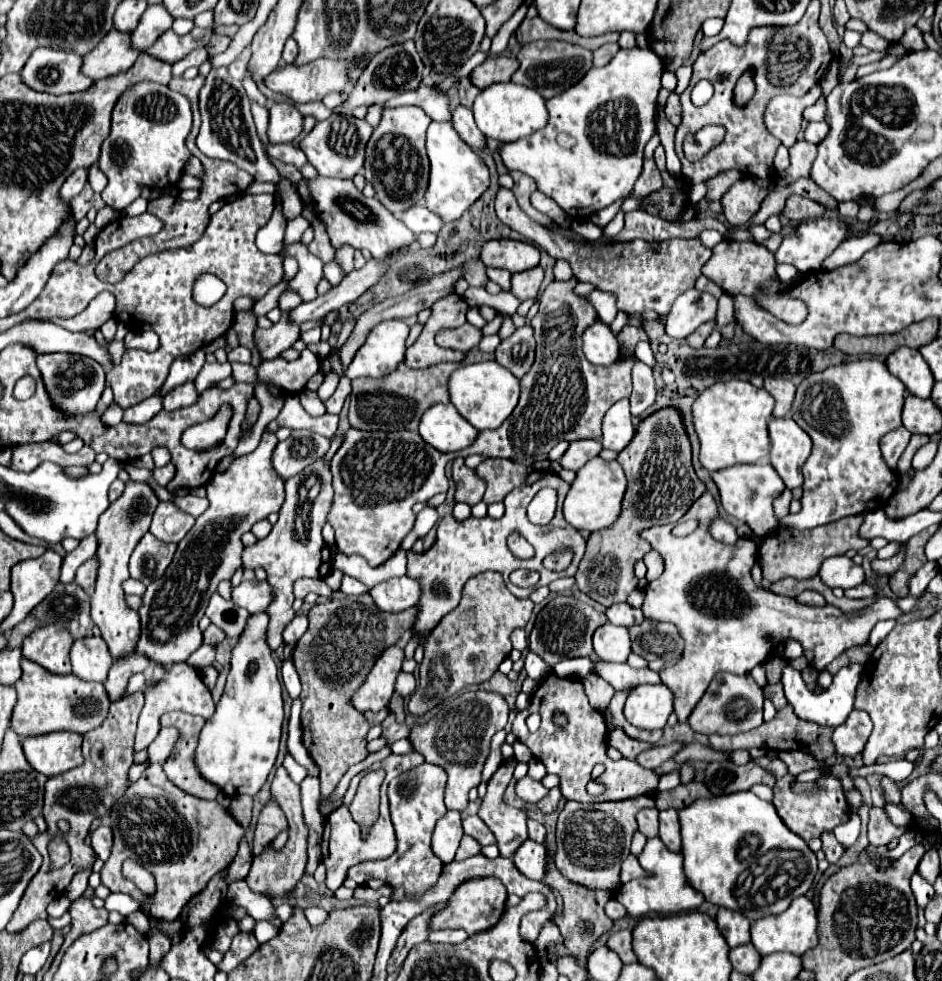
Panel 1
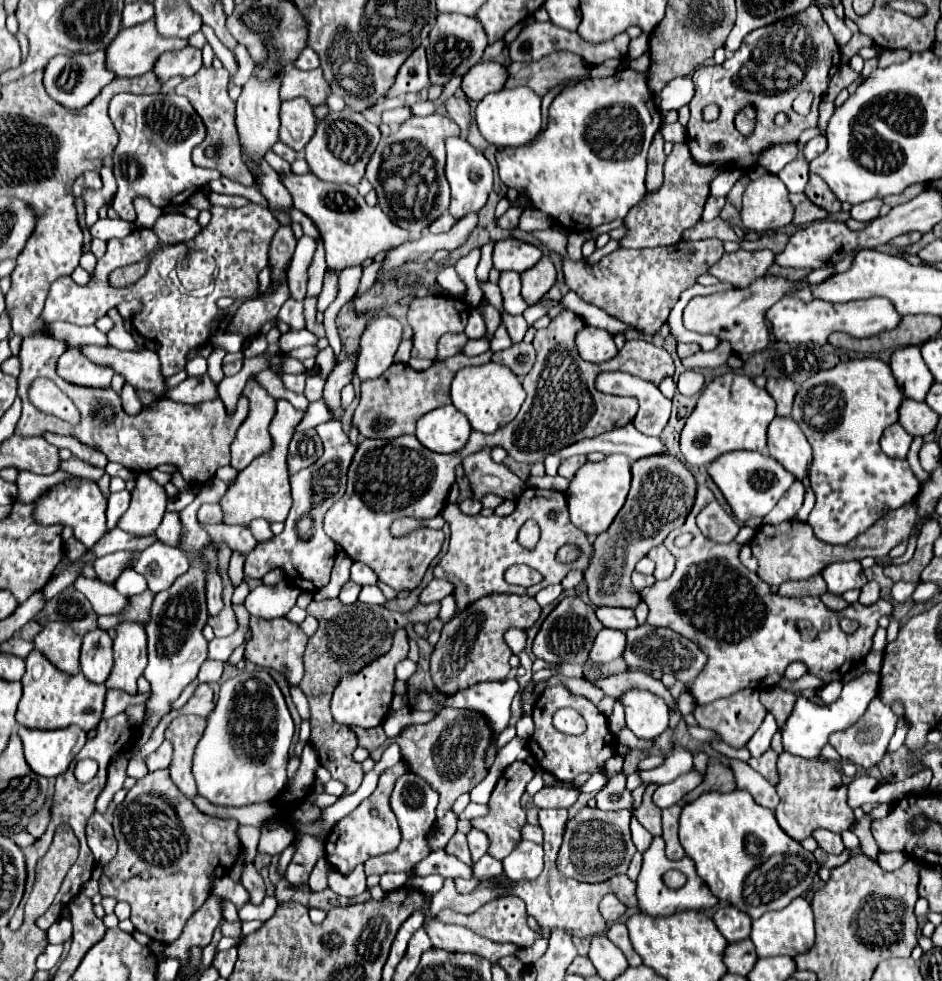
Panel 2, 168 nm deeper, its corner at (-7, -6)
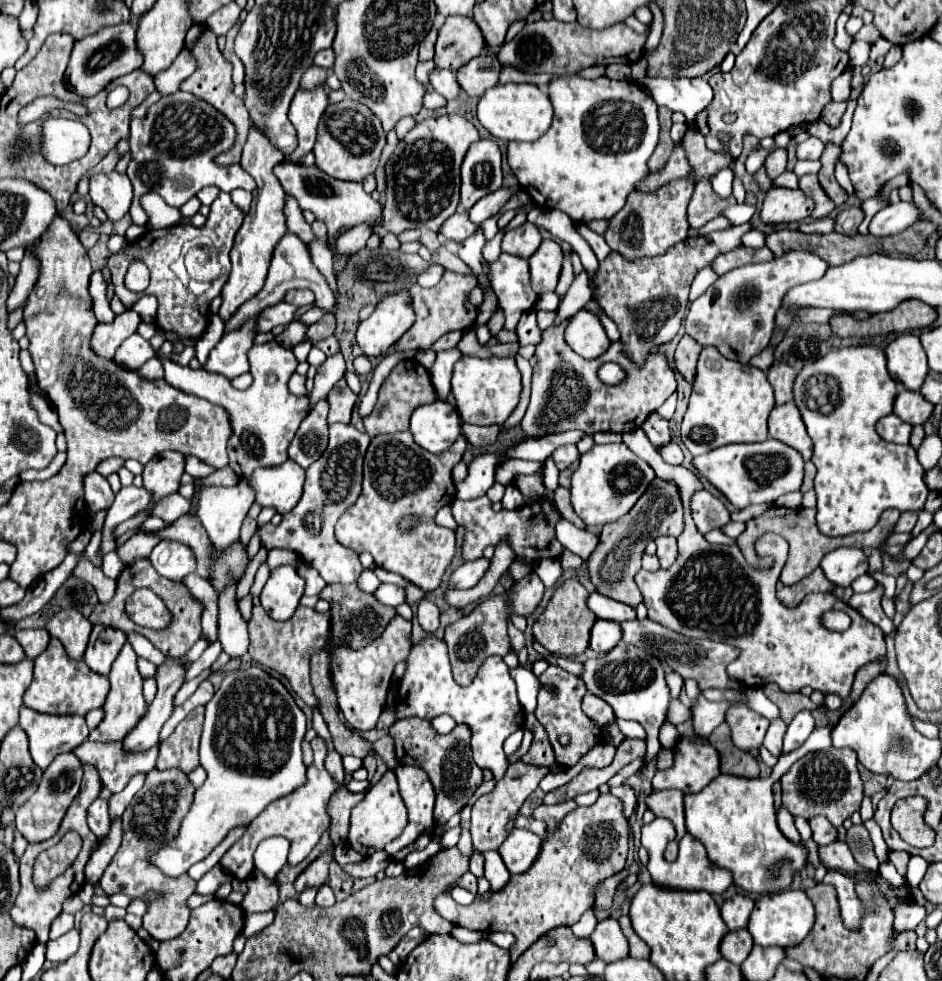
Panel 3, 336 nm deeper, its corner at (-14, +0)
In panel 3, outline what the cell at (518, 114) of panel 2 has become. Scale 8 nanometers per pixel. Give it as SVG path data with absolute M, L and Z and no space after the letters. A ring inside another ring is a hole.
M505 84L489 88L479 100L477 108L479 122L491 132L491 136L499 140L537 140L547 132L553 118L553 106L549 96L543 94L535 84Z

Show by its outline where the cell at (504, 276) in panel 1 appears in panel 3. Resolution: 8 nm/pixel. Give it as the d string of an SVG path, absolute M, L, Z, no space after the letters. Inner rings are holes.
M501 254L489 264L489 282L505 314L505 328L515 330L521 314L531 310L539 298L529 282L527 260L513 254Z

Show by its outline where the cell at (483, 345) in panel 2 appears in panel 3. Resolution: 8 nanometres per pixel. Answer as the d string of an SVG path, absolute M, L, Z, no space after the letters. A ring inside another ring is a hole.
M443 350L437 354L437 360L433 364L433 368L429 370L431 374L431 382L435 388L435 394L439 396L439 400L447 400L449 398L449 386L451 386L451 370L455 366L455 362L461 358L461 352L453 350Z

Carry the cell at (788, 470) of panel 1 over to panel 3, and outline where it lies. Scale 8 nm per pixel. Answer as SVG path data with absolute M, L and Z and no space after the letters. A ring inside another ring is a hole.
M793 402L775 406L769 414L769 436L795 448L805 460L811 460L813 444L801 420L801 414Z

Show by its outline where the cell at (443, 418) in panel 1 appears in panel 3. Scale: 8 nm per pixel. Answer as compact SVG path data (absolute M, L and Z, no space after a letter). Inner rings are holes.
M431 402L415 408L411 414L409 432L415 444L427 452L439 454L447 450L461 434L461 420L449 402Z

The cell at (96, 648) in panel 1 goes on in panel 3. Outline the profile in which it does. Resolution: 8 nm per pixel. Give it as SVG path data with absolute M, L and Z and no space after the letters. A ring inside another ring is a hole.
M93 626L89 646L85 650L85 662L87 666L97 672L97 674L109 674L113 660L117 658L119 650L123 648L127 636L119 632L117 628L107 628L107 626Z

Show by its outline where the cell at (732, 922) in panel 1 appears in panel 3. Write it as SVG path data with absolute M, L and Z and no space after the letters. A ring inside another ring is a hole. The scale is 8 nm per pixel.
M735 894L733 898L725 900L723 906L721 906L721 916L723 916L727 928L729 930L745 928L753 906L755 906L755 902L749 896L743 896L743 894Z

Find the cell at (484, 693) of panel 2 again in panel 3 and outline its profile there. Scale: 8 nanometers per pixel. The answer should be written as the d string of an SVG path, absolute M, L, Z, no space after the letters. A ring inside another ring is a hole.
M425 636L421 642L413 644L411 654L407 656L407 668L399 682L399 694L395 702L395 716L397 720L403 718L421 718L433 720L439 714L449 714L455 722L467 724L471 728L471 746L479 746L479 768L489 768L495 780L503 778L507 770L507 756L503 752L503 742L509 734L523 726L523 708L517 700L515 682L509 676L507 664L501 656L487 658L473 682L467 688L455 684L447 654L447 644L437 636Z

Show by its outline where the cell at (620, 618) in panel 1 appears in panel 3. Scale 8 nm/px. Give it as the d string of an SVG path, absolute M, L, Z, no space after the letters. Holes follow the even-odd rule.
M599 592L589 594L587 598L587 608L601 620L613 620L613 622L625 622L625 620L635 620L635 608L621 604L617 600L605 598Z

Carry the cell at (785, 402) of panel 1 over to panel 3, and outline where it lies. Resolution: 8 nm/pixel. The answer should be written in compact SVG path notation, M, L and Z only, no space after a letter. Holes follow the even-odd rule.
M773 362L769 372L767 372L767 380L775 390L775 402L777 404L785 404L793 400L793 382L795 382L797 372L789 366L789 364L779 364Z

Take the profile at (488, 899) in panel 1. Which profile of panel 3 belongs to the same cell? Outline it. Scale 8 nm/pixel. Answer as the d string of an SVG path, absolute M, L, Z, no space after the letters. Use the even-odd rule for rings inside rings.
M599 794L591 806L579 806L569 812L555 830L547 830L541 852L533 866L523 874L513 874L507 888L495 892L491 900L475 900L469 906L457 904L451 896L439 894L433 908L439 916L457 926L473 928L481 932L511 932L515 944L511 948L511 960L515 962L543 932L559 924L575 924L583 912L595 904L595 888L609 876L625 868L627 858L627 820L623 816L623 804L611 794Z

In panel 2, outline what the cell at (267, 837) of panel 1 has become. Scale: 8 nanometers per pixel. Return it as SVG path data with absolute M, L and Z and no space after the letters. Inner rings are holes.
M300 834L300 838L294 840L296 852L292 856L292 862L286 870L286 880L294 886L304 886L308 882L308 876L320 856L324 856L324 844L318 842L310 834Z

